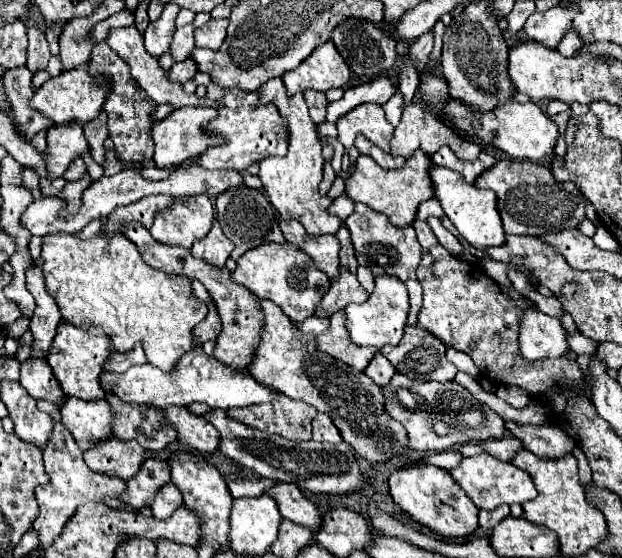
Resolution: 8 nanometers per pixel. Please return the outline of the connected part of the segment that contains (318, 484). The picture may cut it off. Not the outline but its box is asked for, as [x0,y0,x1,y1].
[204,409,368,495]

